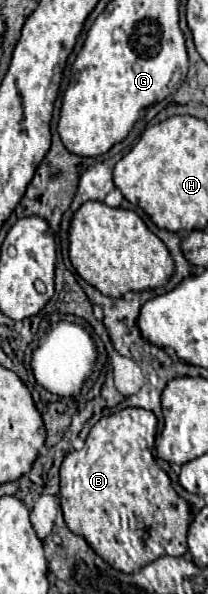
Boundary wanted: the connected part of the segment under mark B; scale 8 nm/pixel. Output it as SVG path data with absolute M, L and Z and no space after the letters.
M127 407L107 417L101 417L89 431L83 449L67 453L59 471L58 497L67 527L75 535L81 535L93 547L93 551L103 557L111 567L123 573L139 571L141 567L163 555L179 557L187 551L191 507L175 493L169 475L159 467L151 452L157 427L158 420L153 411L137 407Z

